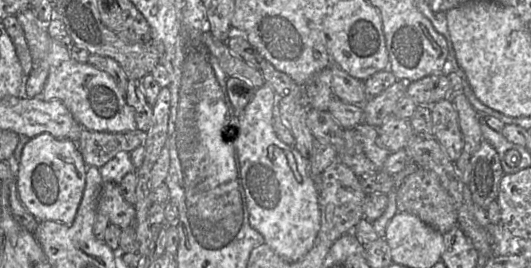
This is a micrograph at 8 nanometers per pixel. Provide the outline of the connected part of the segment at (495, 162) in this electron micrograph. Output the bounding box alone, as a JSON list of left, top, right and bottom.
[468,140,504,210]

